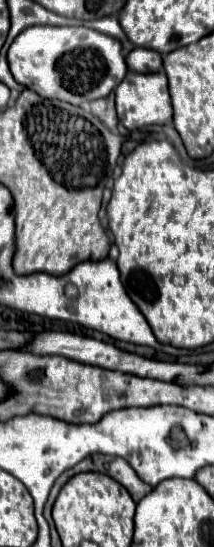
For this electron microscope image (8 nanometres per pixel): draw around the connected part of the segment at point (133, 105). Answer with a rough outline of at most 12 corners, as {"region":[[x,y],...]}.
{"region":[[165,72],[133,74],[115,88],[127,130],[167,124],[173,108]]}

